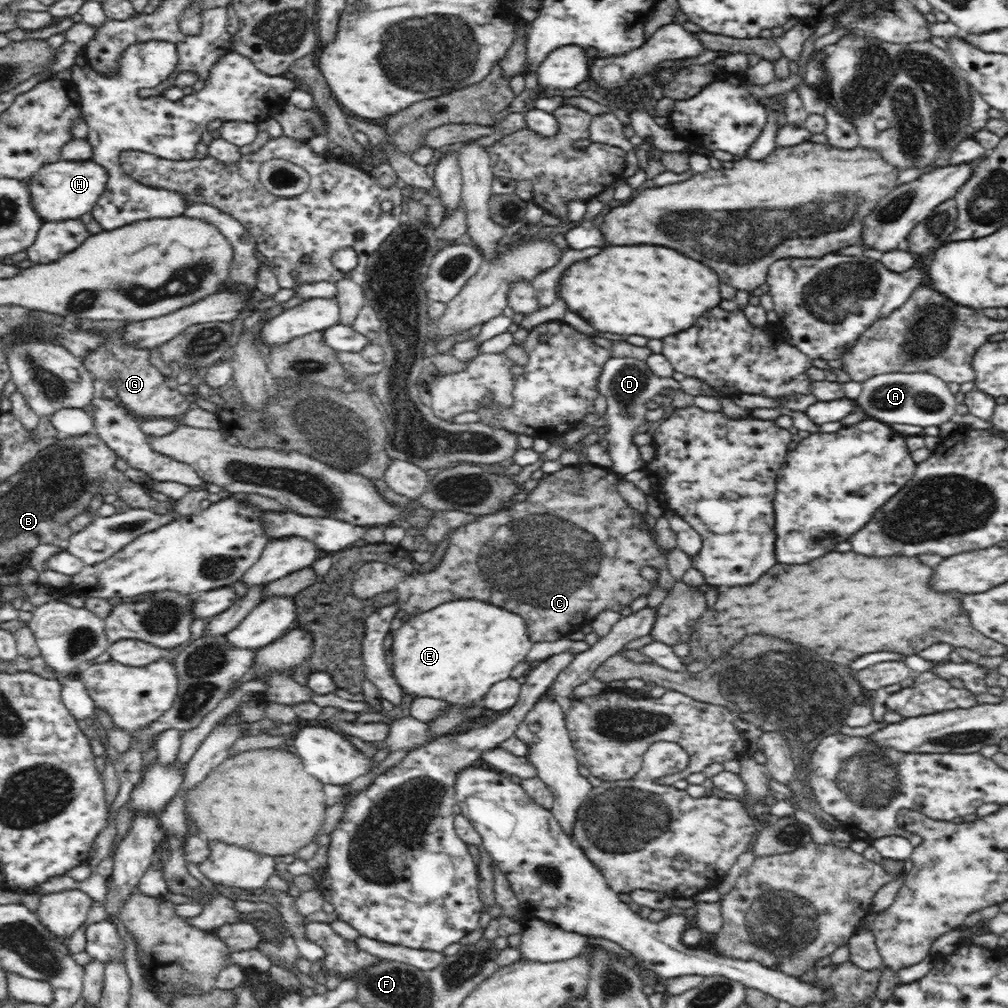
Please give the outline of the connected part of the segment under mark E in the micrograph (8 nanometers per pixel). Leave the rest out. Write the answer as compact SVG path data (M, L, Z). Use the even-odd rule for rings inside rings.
M453 599L428 612L414 615L393 631L393 642L389 650L392 660L390 675L396 679L402 692L413 699L428 696L444 700L450 707L481 706L492 684L510 677L510 670L525 660L532 645L527 623L520 614L480 599Z

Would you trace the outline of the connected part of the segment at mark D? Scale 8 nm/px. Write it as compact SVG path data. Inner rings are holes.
M612 358L604 364L604 370L600 374L597 382L597 390L600 394L606 396L608 410L604 416L604 422L608 424L606 440L608 440L608 455L612 466L609 468L612 472L623 478L625 474L632 471L638 471L643 466L642 456L638 451L638 446L632 441L632 436L636 434L636 428L644 422L646 407L644 402L648 402L652 396L660 394L662 390L674 388L674 391L681 388L680 382L673 378L659 378L648 369L647 362L641 362L634 358Z

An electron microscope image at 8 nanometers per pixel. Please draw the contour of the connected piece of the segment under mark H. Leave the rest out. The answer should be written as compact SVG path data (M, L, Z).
M64 159L42 166L40 170L29 176L28 190L31 191L32 206L42 222L63 221L64 219L80 219L83 214L90 213L92 207L104 192L108 182L108 172L104 166L94 161L64 161Z

